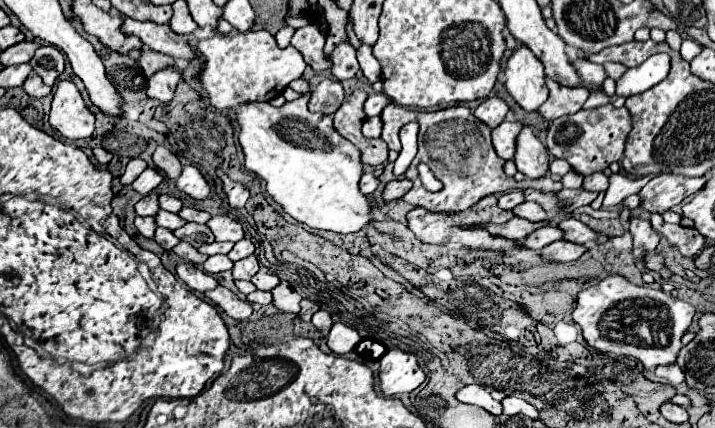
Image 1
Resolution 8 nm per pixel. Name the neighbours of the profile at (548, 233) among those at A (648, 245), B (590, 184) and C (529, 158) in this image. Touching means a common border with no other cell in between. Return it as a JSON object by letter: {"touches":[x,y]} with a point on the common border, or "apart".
{"A":"apart","B":"apart","C":"apart"}

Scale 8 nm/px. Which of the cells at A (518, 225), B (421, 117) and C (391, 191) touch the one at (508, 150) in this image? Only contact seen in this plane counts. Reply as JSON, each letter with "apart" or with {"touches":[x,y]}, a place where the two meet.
{"A":"apart","B":{"touches":[494,147]},"C":"apart"}

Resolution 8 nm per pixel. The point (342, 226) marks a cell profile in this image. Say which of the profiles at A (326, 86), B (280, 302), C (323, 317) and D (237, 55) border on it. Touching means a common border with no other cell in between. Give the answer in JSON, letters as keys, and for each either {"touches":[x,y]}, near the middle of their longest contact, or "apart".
{"A":{"touches":[315,111]},"B":"apart","C":"apart","D":{"touches":[251,101]}}

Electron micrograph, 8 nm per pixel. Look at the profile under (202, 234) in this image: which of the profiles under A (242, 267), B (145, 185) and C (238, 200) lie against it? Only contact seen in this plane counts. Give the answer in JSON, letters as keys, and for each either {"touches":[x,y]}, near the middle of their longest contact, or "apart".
{"A":"apart","B":"apart","C":"apart"}

